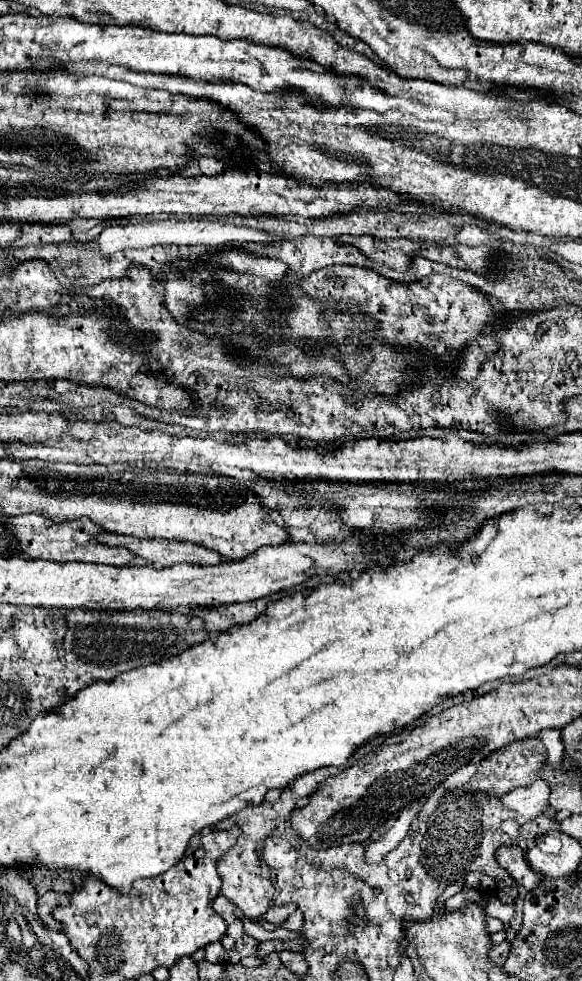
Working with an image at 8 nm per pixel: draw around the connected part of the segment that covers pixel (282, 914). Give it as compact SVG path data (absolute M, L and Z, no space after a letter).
M287 903L287 905L281 905L281 907L271 907L267 913L265 913L265 921L273 923L273 925L283 925L287 921L287 917L297 909L295 903Z

